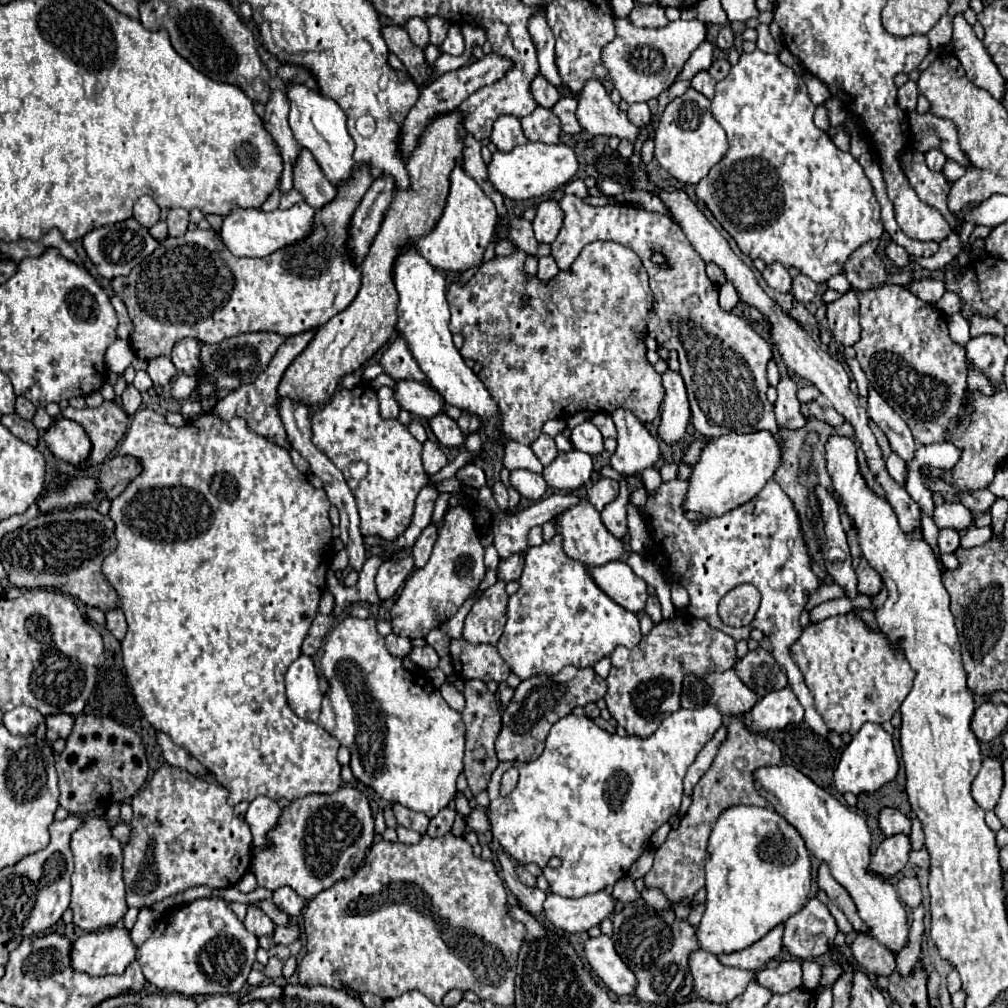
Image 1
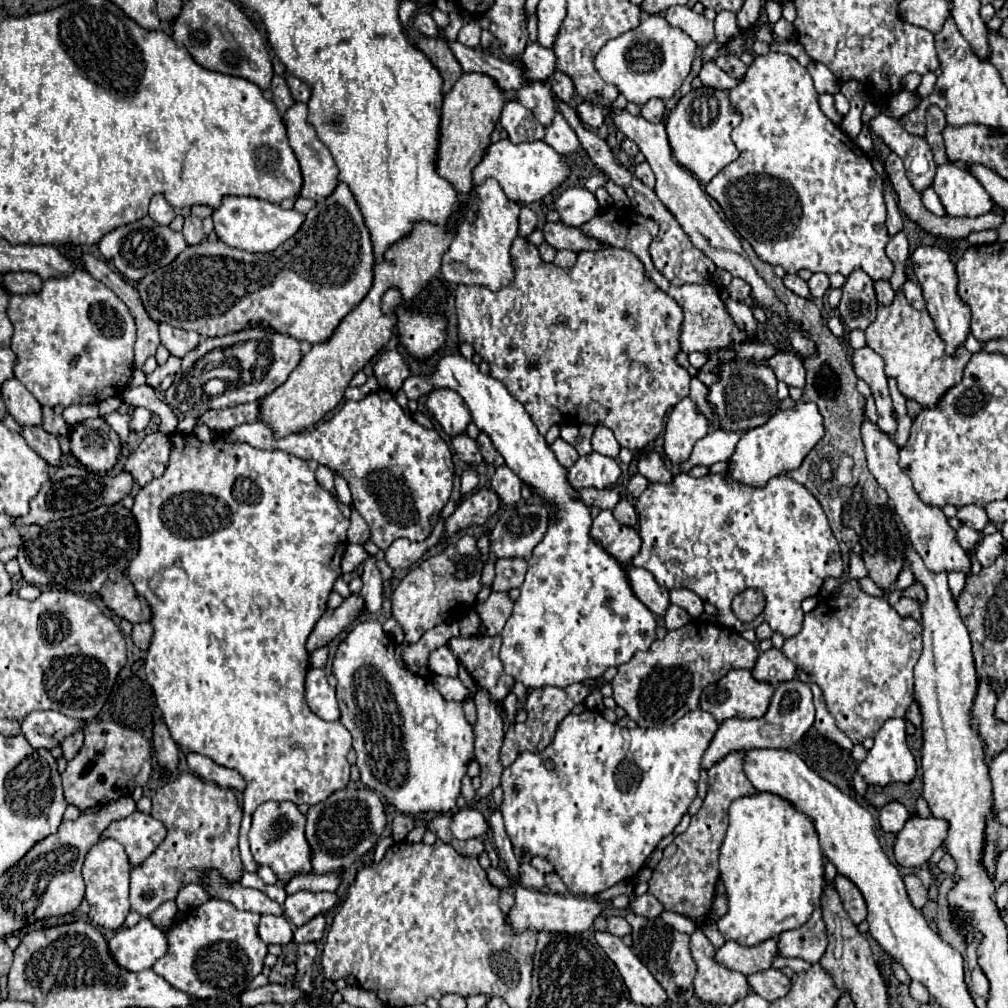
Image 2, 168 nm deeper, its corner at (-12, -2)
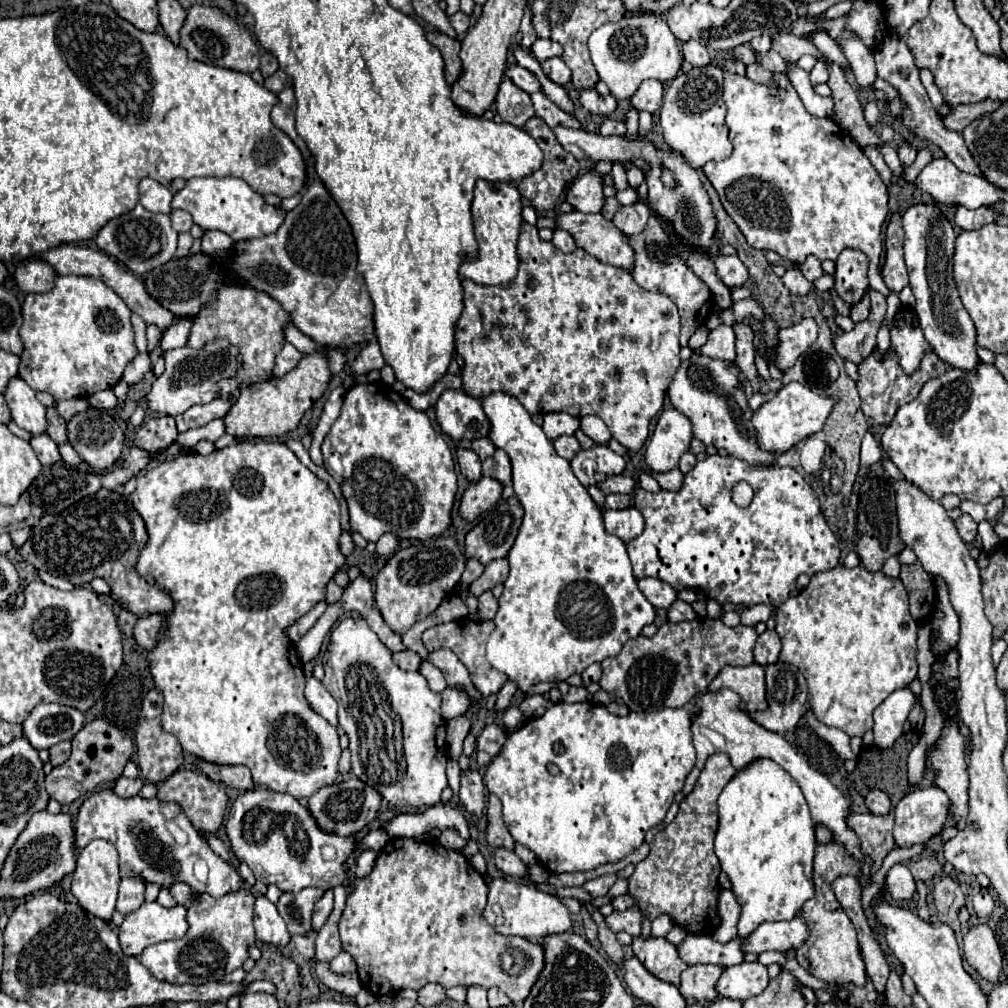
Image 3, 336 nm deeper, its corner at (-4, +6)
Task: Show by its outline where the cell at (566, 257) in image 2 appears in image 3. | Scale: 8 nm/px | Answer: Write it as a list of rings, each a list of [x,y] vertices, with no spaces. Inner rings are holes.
[[[557,228],[555,230],[555,234],[553,234],[553,240],[551,240],[559,250],[563,250],[563,252],[575,252],[577,250],[577,244],[575,244],[575,240],[573,240],[573,236],[569,234],[569,232],[565,232],[565,230],[561,230],[561,228]]]

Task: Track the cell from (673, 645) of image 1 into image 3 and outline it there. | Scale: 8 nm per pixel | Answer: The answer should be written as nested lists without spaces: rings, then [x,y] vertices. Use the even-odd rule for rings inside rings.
[[[701,618],[701,620],[693,620],[693,622],[667,622],[663,624],[657,634],[653,638],[645,638],[645,636],[637,636],[625,642],[623,650],[619,656],[615,658],[607,658],[601,662],[603,674],[599,680],[599,686],[625,700],[625,704],[633,710],[633,712],[653,712],[653,710],[663,710],[663,708],[683,708],[687,702],[691,702],[697,694],[703,694],[707,690],[707,686],[713,682],[713,678],[717,676],[717,672],[725,666],[747,666],[753,664],[753,646],[757,640],[757,632],[755,626],[735,626],[729,628],[725,626],[721,620],[711,620],[711,618]]]

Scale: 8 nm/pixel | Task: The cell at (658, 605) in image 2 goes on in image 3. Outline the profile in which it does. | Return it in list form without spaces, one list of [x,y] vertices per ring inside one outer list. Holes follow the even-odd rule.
[[[641,578],[639,590],[655,608],[669,608],[677,600],[677,590],[657,578]]]

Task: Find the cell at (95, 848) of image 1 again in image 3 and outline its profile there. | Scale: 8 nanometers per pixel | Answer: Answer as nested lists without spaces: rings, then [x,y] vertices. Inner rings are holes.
[[[93,840],[77,854],[77,866],[71,874],[71,892],[77,898],[79,906],[109,922],[115,912],[117,902],[117,888],[119,888],[119,866],[117,866],[117,848],[107,840]]]

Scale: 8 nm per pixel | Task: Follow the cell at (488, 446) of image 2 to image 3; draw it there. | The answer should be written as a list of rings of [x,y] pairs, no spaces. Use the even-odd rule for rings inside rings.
[[[479,438],[473,442],[473,452],[481,458],[481,460],[487,460],[493,452],[495,452],[495,446],[489,438]]]

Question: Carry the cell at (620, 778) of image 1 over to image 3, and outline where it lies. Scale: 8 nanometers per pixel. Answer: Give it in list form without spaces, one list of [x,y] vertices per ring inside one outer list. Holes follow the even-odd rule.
[[[557,702],[543,716],[527,720],[507,738],[499,756],[487,766],[483,780],[489,792],[501,800],[503,820],[513,840],[535,852],[543,868],[561,874],[619,862],[637,850],[645,832],[665,818],[675,792],[683,788],[693,766],[695,748],[691,742],[691,712],[687,708],[615,716],[595,702]],[[555,742],[565,744],[563,754],[553,752]]]

